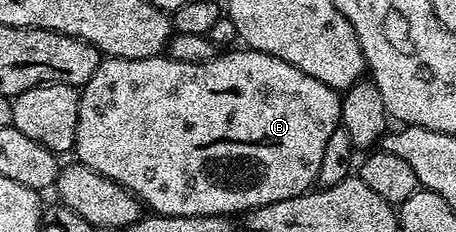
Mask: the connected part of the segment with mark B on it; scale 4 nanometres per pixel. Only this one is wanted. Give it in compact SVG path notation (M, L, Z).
M236 50L225 51L228 52L225 56L224 53L218 54L210 62L197 64L174 62L167 54L137 60L101 59L98 70L94 70L94 74L79 89L75 159L90 170L121 184L137 200L147 207L149 204L152 207L149 209L158 216L228 216L232 212L243 214L252 208L266 206L270 202L282 202L282 198L294 198L300 192L309 191L317 183L326 142L330 142L333 130L341 127L341 93L318 82L318 78L310 78L310 74L302 74L302 70L298 70L290 62L282 62L282 58L251 50L232 51Z

